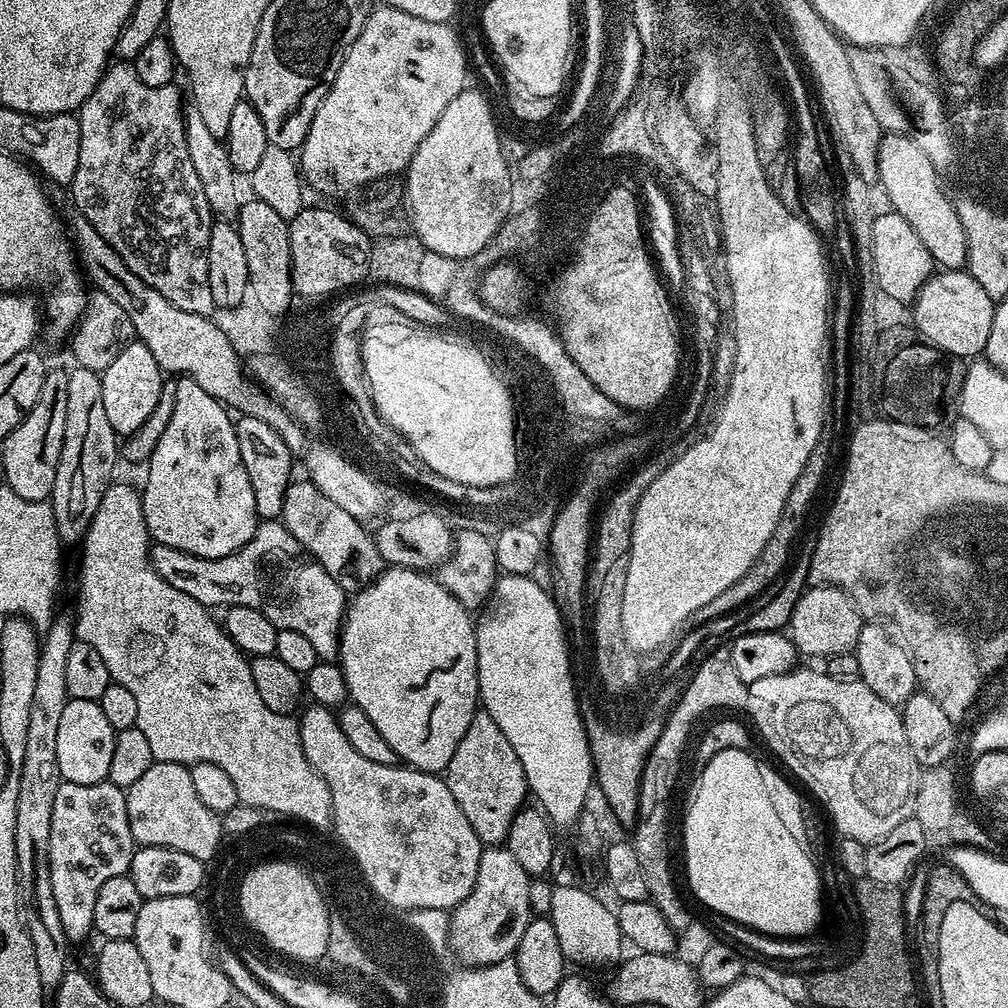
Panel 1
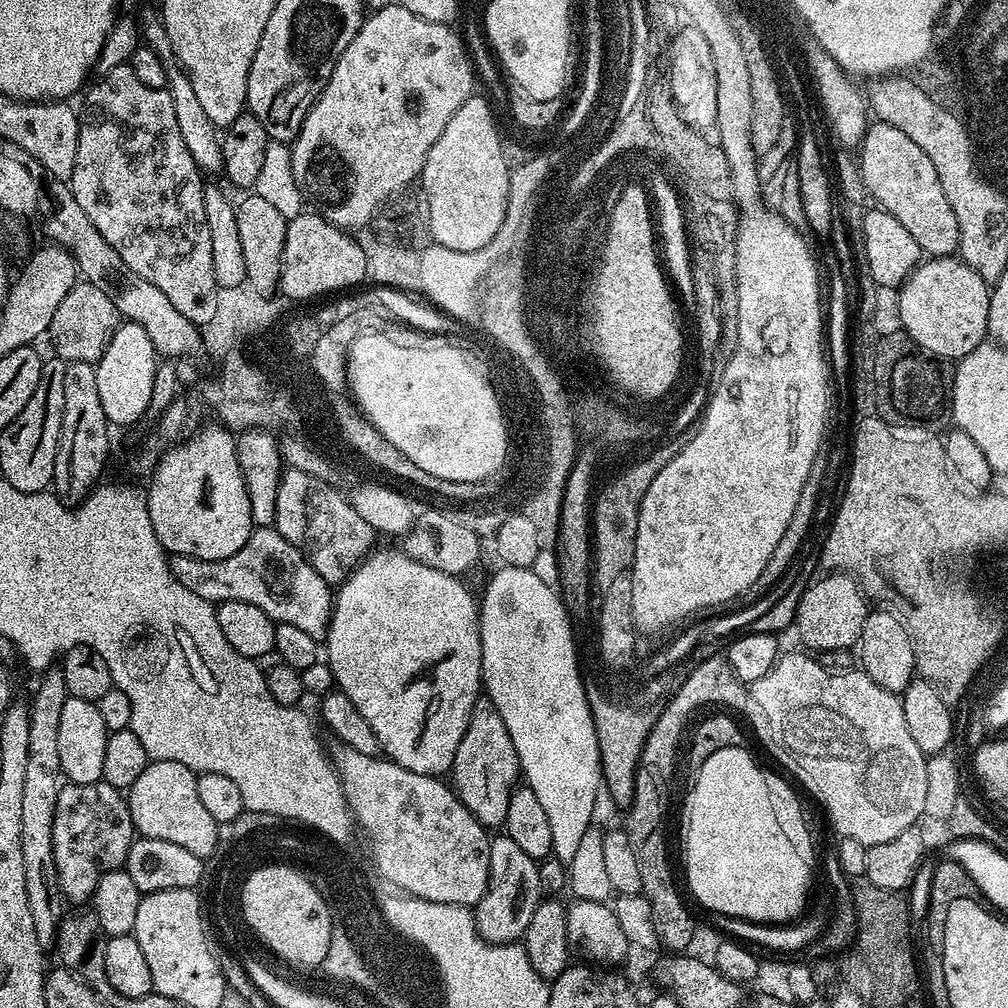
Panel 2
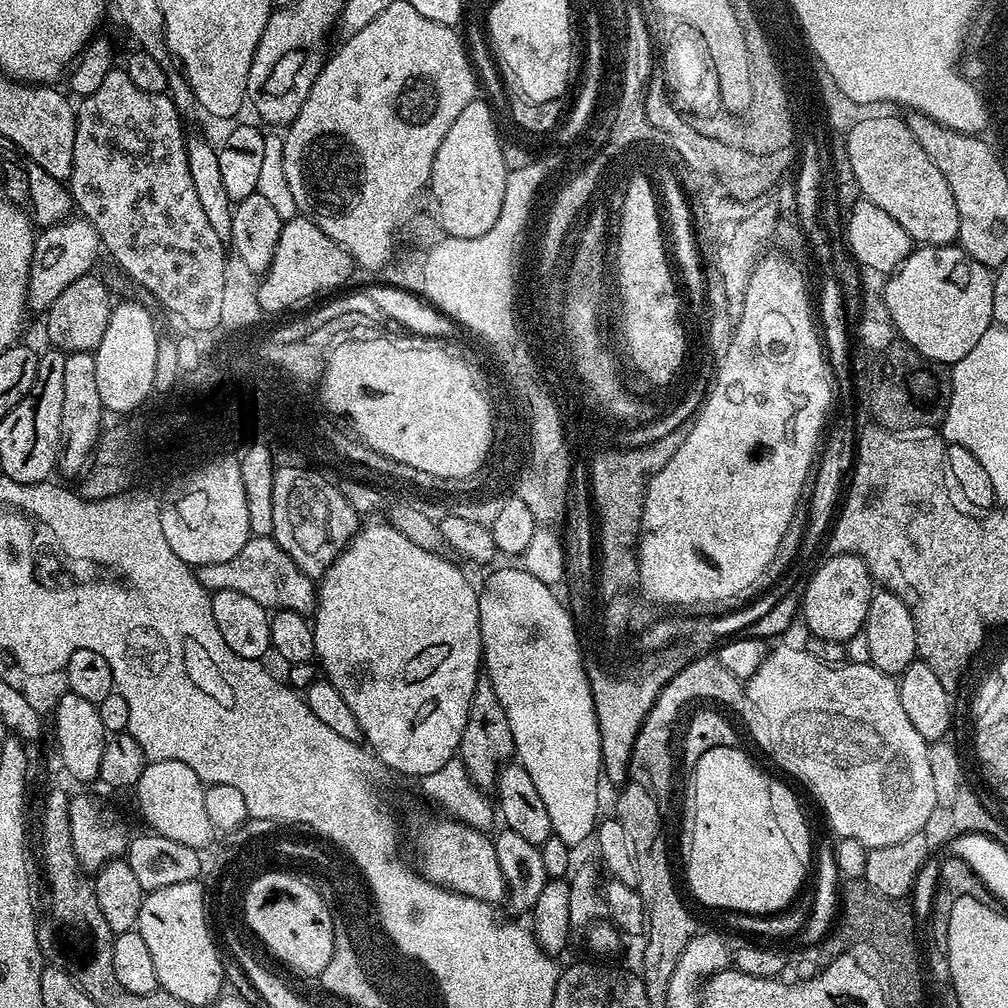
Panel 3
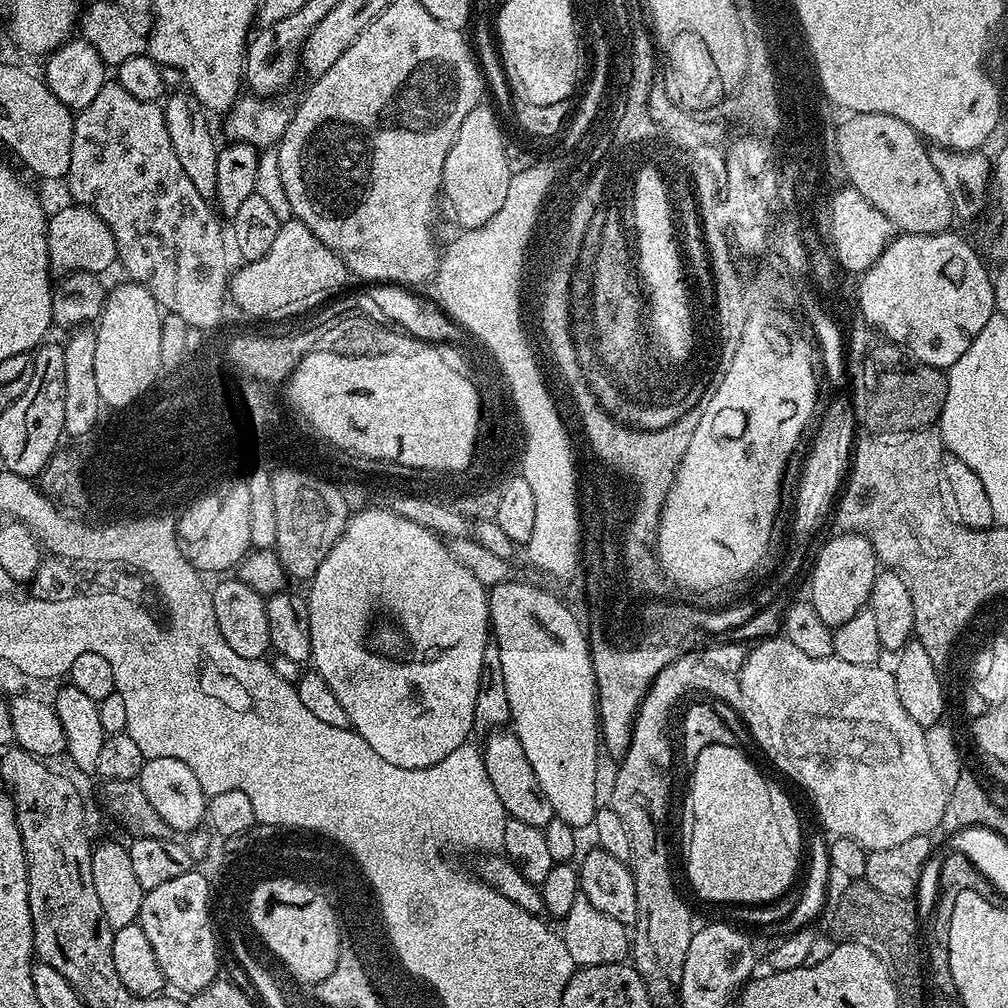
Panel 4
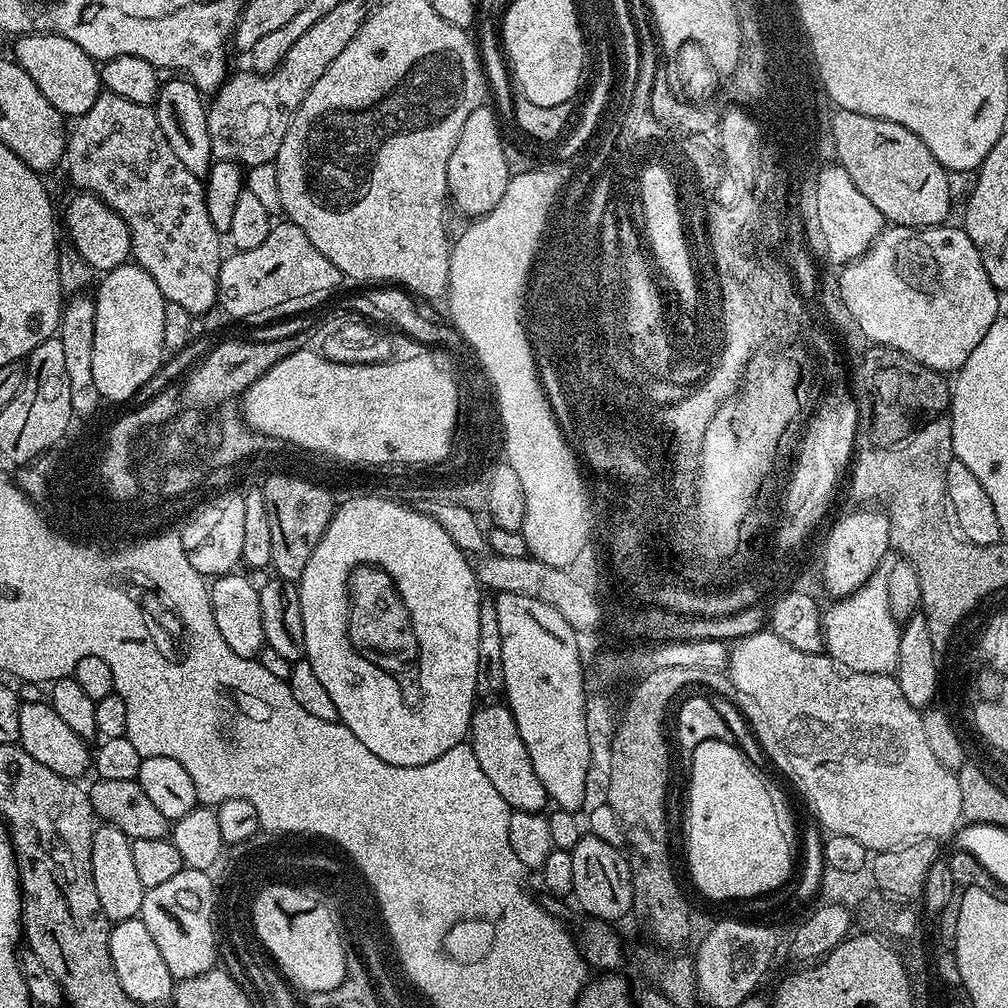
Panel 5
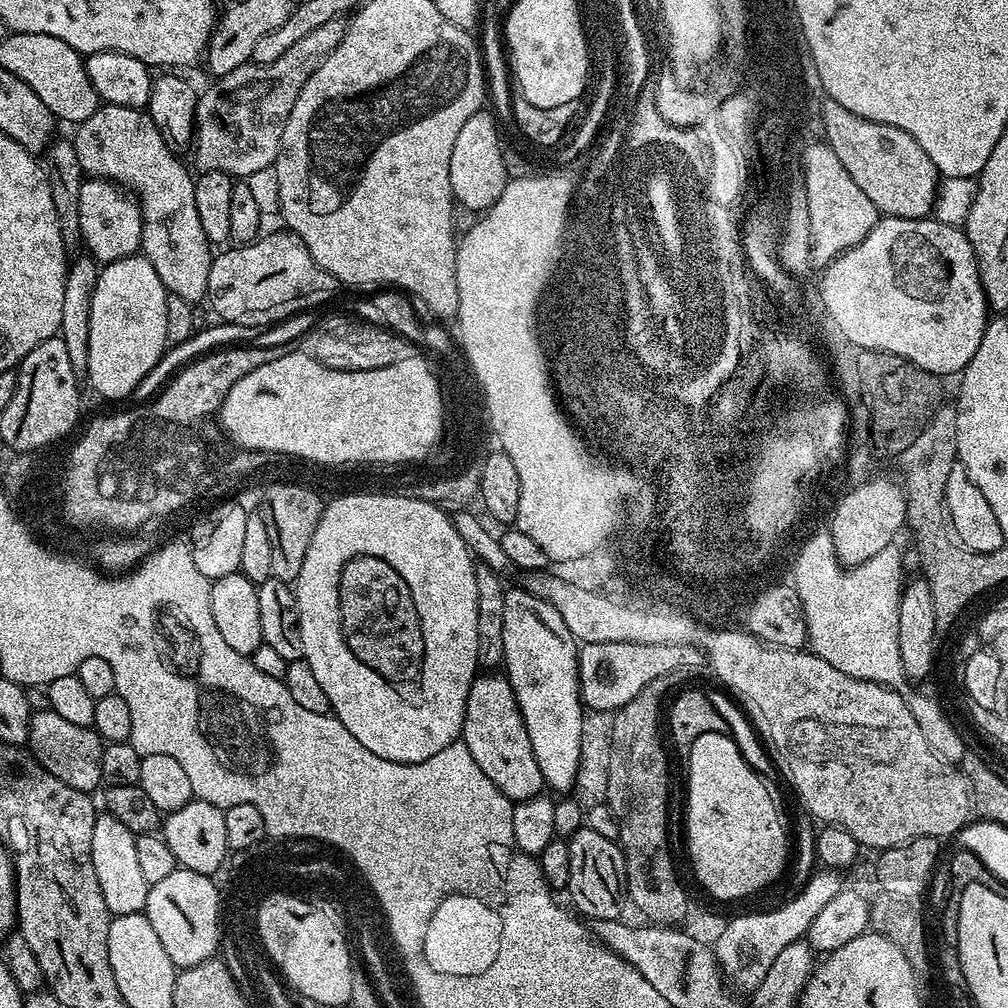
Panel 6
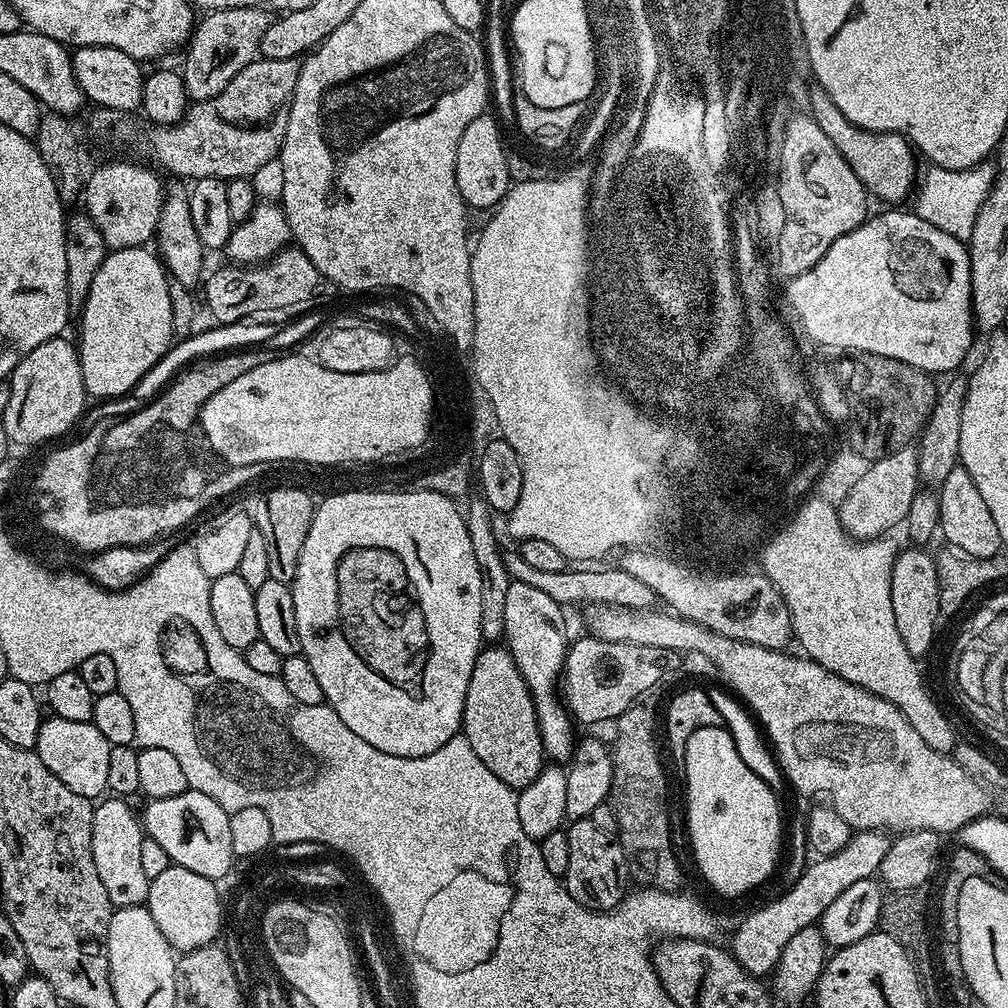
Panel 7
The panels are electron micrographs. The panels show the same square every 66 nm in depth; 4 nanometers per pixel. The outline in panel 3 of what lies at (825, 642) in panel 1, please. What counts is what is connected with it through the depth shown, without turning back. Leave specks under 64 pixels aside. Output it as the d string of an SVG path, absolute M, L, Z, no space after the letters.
M829 555L828 561L802 588L802 620L817 640L829 640L844 644L864 631L864 623L870 610L874 581L859 555Z

